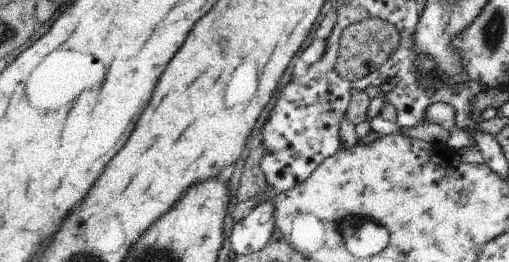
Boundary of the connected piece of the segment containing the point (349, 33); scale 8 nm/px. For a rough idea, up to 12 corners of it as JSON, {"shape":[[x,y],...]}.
{"shape":[[368,18],[342,32],[336,71],[362,79],[398,54],[392,23]]}

